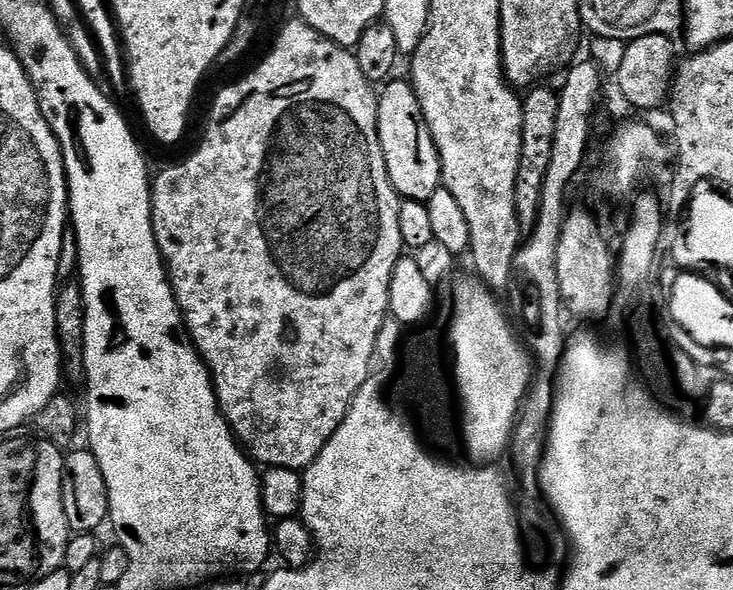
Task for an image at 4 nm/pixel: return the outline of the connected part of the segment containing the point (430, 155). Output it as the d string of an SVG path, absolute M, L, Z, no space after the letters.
M392 78L383 85L378 96L378 134L390 182L404 200L426 202L442 186L440 155L434 138L426 126L422 106L407 79Z

